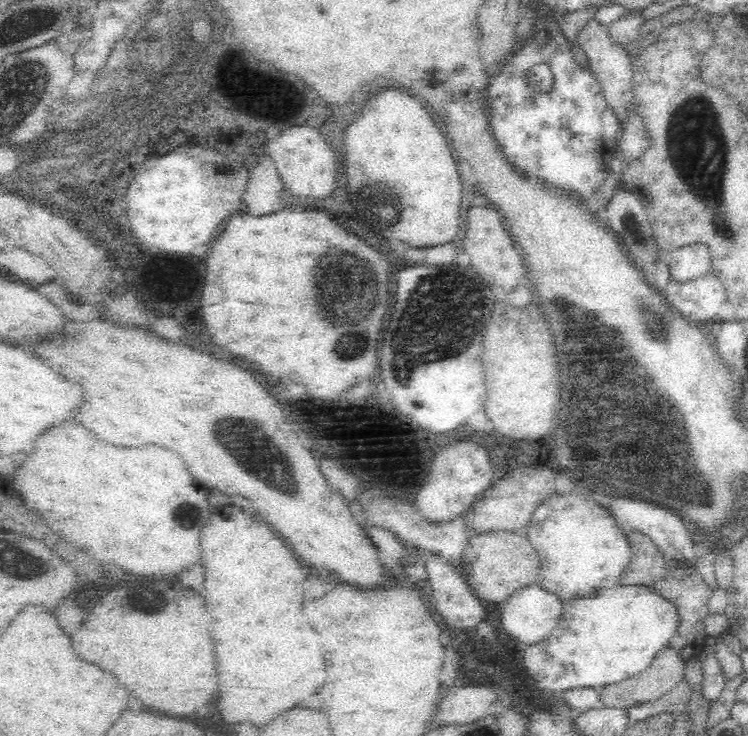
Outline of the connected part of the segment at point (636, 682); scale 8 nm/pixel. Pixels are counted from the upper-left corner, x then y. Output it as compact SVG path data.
M666 646L664 650L660 650L654 657L654 662L646 667L644 672L638 672L622 682L614 682L614 684L600 685L598 692L600 702L603 706L628 709L628 706L642 705L652 700L659 700L662 696L666 696L685 675L685 662L687 653L678 648L670 648Z

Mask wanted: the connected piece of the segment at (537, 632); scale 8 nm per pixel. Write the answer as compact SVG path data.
M530 584L530 586L518 588L514 594L508 596L508 600L502 602L502 626L516 640L534 644L538 640L544 640L552 632L560 612L562 612L562 600L556 594L544 590L538 584Z

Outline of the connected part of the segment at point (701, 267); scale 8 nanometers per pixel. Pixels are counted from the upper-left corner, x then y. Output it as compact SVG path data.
M693 243L676 248L672 252L662 252L669 266L671 281L689 282L712 270L712 254L706 244Z

